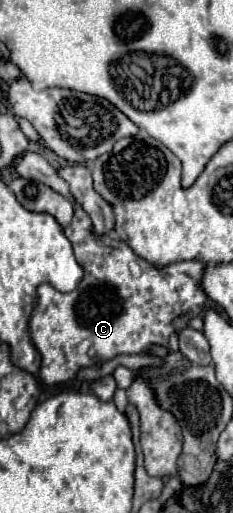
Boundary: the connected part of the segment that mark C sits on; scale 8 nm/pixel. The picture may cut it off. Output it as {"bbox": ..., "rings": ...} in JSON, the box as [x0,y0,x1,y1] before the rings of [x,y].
{"bbox":[29,207,207,385],"rings":[[[75,207],[75,217],[79,221],[71,221],[69,227],[65,227],[65,235],[73,243],[75,259],[85,269],[85,277],[71,293],[61,293],[49,283],[39,285],[37,305],[29,319],[29,337],[43,359],[39,377],[47,385],[71,381],[81,369],[97,365],[101,361],[109,361],[121,353],[135,355],[143,353],[143,349],[147,349],[149,345],[167,345],[169,335],[187,327],[189,319],[201,315],[207,303],[207,295],[199,287],[205,263],[179,261],[167,267],[155,267],[135,255],[125,241],[109,235],[95,235],[91,219],[81,207]]]}

